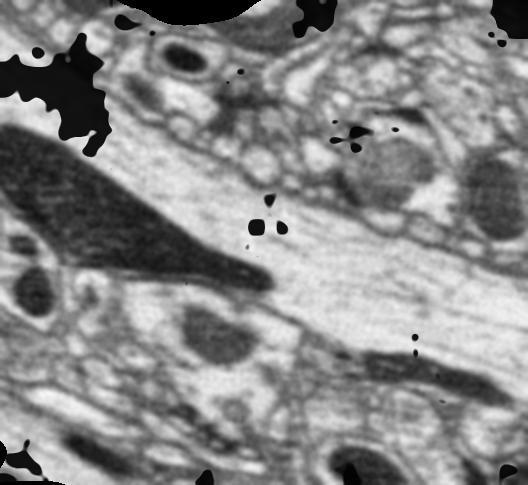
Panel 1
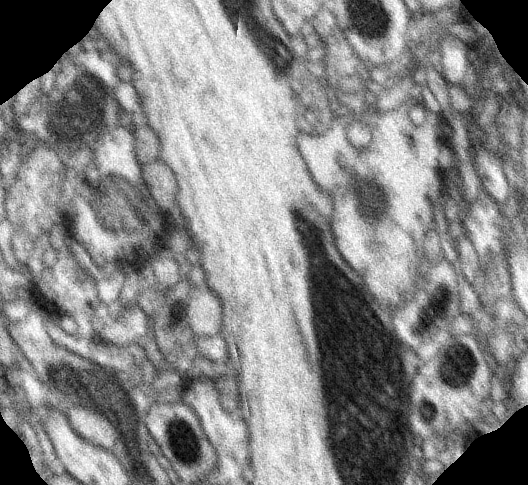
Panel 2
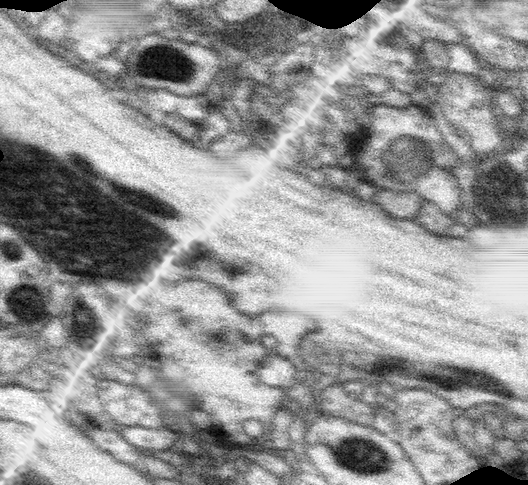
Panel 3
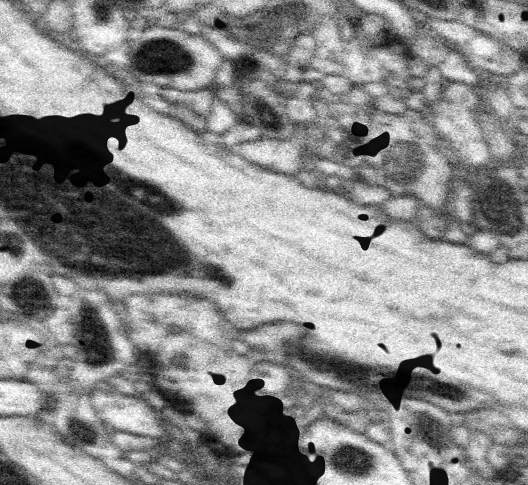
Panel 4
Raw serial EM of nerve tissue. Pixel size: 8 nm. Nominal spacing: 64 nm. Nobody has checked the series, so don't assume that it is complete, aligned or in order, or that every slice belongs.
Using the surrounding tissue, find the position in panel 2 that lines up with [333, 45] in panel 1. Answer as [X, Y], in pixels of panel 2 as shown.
[71, 335]

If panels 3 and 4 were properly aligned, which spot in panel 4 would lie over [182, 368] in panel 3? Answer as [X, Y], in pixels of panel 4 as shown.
[176, 375]

